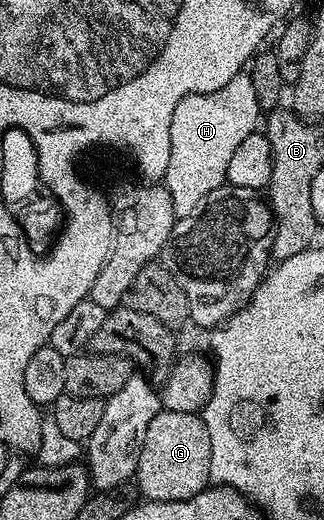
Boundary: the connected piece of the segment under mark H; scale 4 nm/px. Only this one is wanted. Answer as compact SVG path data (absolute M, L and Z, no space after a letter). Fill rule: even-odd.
M241 72L213 94L191 94L178 100L178 108L174 108L174 116L170 124L170 164L166 164L166 172L162 184L170 192L170 200L174 200L174 212L177 218L189 218L197 213L212 197L214 191L227 183L226 168L230 165L230 156L234 156L238 144L246 140L246 136L257 133L256 121L262 118L262 111L254 94L254 84L248 72Z

